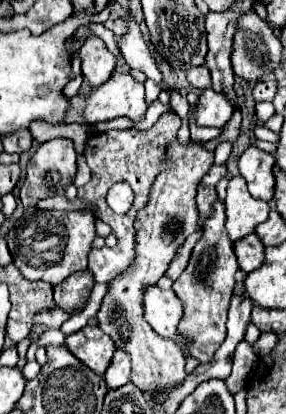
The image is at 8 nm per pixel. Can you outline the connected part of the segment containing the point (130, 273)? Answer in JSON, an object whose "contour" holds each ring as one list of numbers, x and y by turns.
{"contour":[[175,139,171,145,167,145,167,155,167,165,155,177,147,207,143,207,135,219,135,259,125,271,115,275,107,283,109,289,95,315,99,329,113,339,115,347,121,347,125,353,129,353,131,383,137,385,143,393,175,387,187,375,181,347,171,339,163,339,161,335,157,335,145,321,143,293,145,287,157,285,157,281,167,271,171,259,175,257,177,249,191,233,199,229,199,211,195,205,197,185,213,165,213,153,195,141,191,141,189,145,181,145]]}

